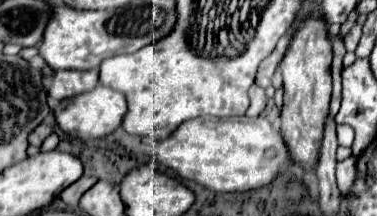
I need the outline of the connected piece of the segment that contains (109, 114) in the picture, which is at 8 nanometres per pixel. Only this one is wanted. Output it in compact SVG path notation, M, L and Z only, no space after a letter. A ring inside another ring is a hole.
M95 87L89 93L81 93L73 99L65 99L59 103L59 107L55 109L55 119L57 125L63 133L71 135L71 137L79 137L79 139L99 139L99 137L107 137L111 135L123 121L123 115L127 111L127 103L123 93L109 89L109 87ZM79 131L79 135L77 135Z

